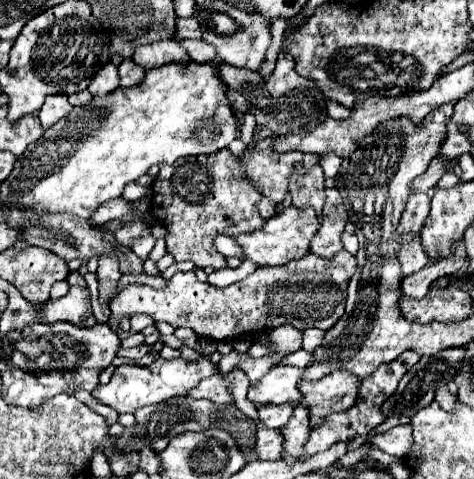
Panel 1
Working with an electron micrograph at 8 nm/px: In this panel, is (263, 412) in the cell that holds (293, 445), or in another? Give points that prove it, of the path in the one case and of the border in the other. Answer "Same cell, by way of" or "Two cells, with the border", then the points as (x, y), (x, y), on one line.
Two cells, with the border (281, 430), (282, 427), (285, 427), (286, 423), (288, 423), (288, 421), (291, 419), (293, 406)

